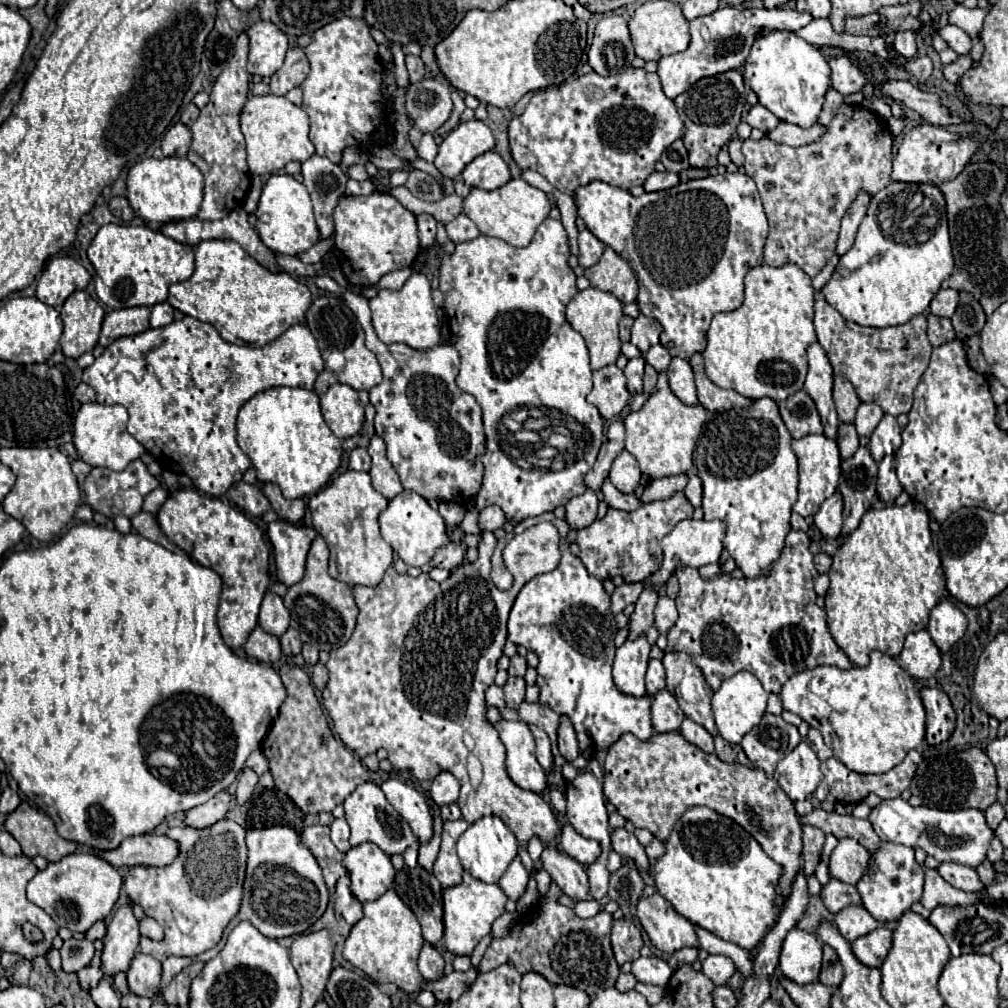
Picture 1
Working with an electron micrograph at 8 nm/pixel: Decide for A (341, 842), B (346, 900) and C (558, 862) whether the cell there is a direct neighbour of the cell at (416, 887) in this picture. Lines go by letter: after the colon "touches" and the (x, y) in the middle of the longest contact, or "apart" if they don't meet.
A: apart
B: apart
C: apart

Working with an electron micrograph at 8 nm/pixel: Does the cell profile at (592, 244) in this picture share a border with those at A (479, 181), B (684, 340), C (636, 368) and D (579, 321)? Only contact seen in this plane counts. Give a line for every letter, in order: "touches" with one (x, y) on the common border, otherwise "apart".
A: apart
B: touches (595, 236)
C: apart
D: apart

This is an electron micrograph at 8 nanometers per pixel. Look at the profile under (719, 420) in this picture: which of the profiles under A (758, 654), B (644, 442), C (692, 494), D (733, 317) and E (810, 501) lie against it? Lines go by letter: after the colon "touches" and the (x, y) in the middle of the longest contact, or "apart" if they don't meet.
A: touches (774, 562)
B: touches (698, 440)
C: touches (702, 488)
D: touches (765, 396)
E: touches (797, 473)

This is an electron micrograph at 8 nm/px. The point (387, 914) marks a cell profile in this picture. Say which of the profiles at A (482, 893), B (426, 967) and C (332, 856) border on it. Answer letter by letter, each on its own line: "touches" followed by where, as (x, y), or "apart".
A: touches (477, 944)
B: touches (417, 965)
C: apart

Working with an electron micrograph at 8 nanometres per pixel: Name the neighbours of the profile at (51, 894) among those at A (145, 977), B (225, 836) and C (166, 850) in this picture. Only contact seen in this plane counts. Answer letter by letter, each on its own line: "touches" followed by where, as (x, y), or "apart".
A: apart
B: touches (122, 880)
C: touches (108, 862)

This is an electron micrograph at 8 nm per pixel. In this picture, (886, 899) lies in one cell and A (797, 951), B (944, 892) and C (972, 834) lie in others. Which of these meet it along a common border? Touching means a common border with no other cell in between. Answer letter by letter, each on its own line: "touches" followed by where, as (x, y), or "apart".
A: apart
B: touches (923, 884)
C: touches (898, 843)

